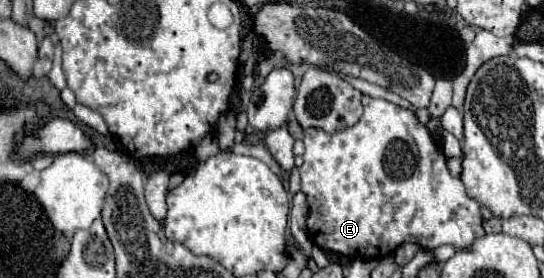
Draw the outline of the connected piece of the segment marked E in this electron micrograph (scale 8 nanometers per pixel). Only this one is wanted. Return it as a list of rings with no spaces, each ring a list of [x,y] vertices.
[[[363,96],[363,116],[355,126],[337,134],[327,134],[317,128],[305,132],[305,154],[301,174],[301,190],[307,196],[309,218],[307,228],[317,246],[343,256],[383,258],[391,256],[403,242],[413,242],[429,248],[453,244],[457,250],[471,246],[475,238],[485,234],[481,206],[469,198],[461,178],[449,174],[447,158],[435,144],[433,136],[419,122],[413,110],[401,108],[383,98]]]

